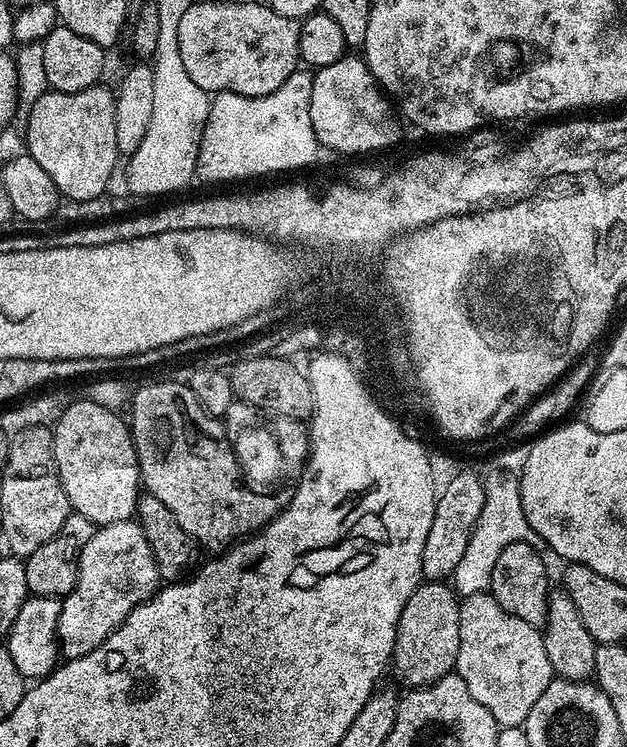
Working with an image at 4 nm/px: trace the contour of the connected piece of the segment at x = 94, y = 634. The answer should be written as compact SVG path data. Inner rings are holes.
M131 519L99 525L90 542L82 546L82 554L78 562L78 582L74 590L70 590L70 594L60 600L56 639L61 653L69 660L90 654L90 650L97 648L114 629L120 627L122 621L143 600L149 600L155 594L160 583L158 566L154 562L150 542L146 542L146 534L142 534L142 526L139 522Z

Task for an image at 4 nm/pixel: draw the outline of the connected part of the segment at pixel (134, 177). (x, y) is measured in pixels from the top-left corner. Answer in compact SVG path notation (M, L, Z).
M179 54L157 55L151 65L154 74L154 106L150 113L150 126L146 126L146 135L142 137L138 150L127 157L127 191L136 198L168 196L194 180L202 130L212 105L209 93L193 82L190 74L186 74L186 66L182 66Z

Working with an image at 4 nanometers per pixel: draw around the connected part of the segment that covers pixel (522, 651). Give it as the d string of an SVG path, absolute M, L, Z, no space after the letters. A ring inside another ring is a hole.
M491 591L460 600L460 641L454 672L466 682L470 694L494 714L501 729L521 727L534 702L554 679L541 629L502 610Z

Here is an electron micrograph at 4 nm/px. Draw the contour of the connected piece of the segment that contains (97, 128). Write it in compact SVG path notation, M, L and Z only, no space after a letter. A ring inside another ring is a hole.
M103 83L90 86L86 90L78 90L77 92L54 92L47 91L42 94L42 98L38 98L34 102L34 110L30 110L28 115L28 126L26 135L28 135L27 155L34 158L34 162L38 162L38 166L42 166L42 170L46 170L46 174L50 174L50 178L54 178L54 186L60 191L64 200L84 200L98 198L100 195L109 191L108 183L112 180L112 171L116 168L116 159L121 159L122 153L118 150L118 134L114 134L114 102L116 97L111 87L104 88Z

